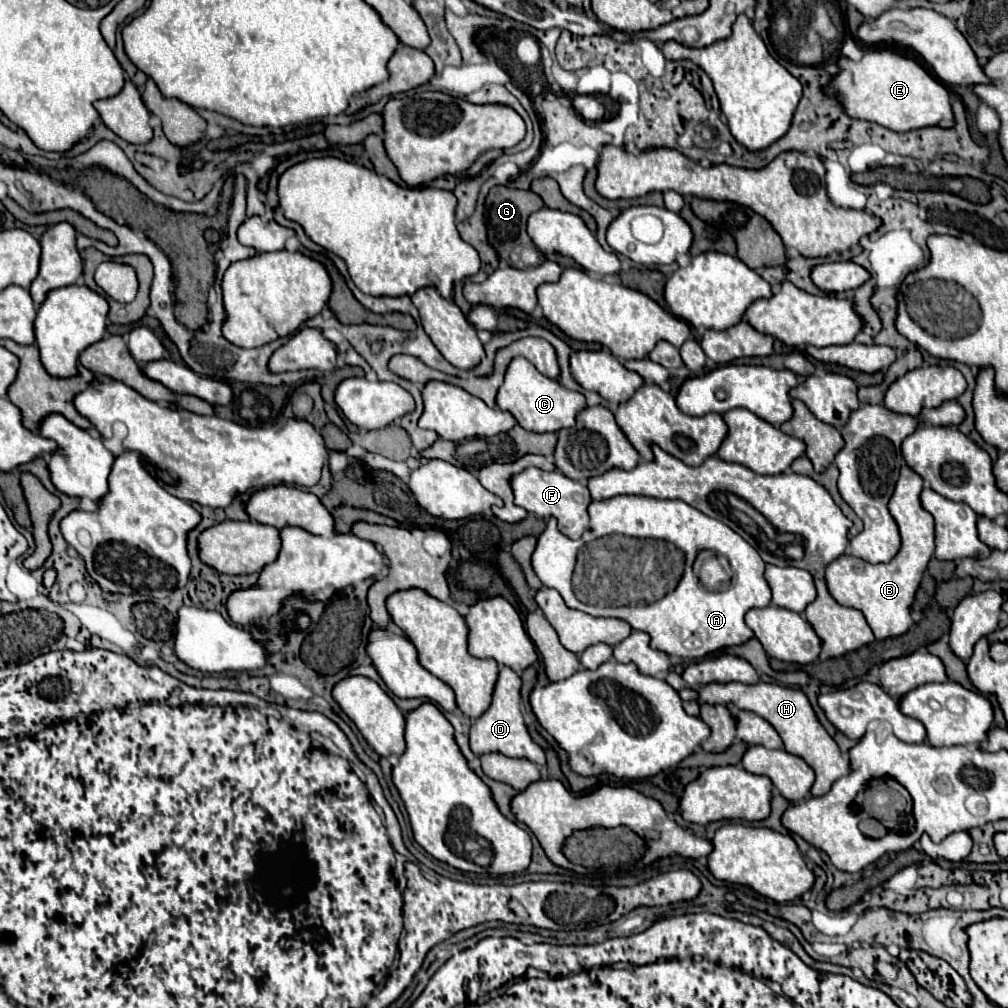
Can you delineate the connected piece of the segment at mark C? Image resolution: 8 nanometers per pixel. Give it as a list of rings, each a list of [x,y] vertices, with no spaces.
[[[515,358],[505,374],[505,382],[497,394],[497,406],[509,410],[517,422],[529,432],[559,432],[561,428],[575,426],[575,416],[587,406],[585,396],[563,388],[557,380],[545,378],[535,370],[535,366],[525,358]]]

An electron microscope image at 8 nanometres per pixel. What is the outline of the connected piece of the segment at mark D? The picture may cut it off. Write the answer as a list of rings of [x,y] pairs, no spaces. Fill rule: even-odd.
[[[503,666],[499,670],[499,680],[495,684],[491,706],[471,726],[471,750],[477,756],[487,754],[487,752],[501,752],[501,754],[511,756],[511,758],[523,758],[523,760],[531,760],[539,766],[545,766],[545,752],[533,742],[531,734],[525,726],[525,720],[521,714],[519,690],[521,690],[521,678],[511,668]]]

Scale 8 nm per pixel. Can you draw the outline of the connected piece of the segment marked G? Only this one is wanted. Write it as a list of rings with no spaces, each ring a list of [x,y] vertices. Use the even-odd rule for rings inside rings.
[[[493,186],[485,200],[485,226],[487,226],[487,240],[495,248],[499,262],[515,268],[529,268],[531,264],[543,262],[543,254],[533,246],[527,234],[527,218],[529,214],[541,210],[545,204],[543,200],[531,190],[515,190],[507,186]]]

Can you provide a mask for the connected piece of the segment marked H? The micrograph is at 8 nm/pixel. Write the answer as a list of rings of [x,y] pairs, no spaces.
[[[757,682],[757,684],[709,684],[699,690],[699,700],[707,704],[727,704],[729,708],[739,708],[747,712],[755,712],[757,716],[765,718],[783,738],[785,750],[789,754],[801,756],[813,770],[815,770],[815,784],[811,788],[813,796],[823,796],[831,790],[833,782],[839,776],[845,776],[851,772],[851,764],[847,758],[843,758],[837,742],[827,734],[827,730],[821,726],[821,722],[815,716],[813,706],[809,704],[807,696],[799,688],[787,688],[779,684],[769,682]]]

